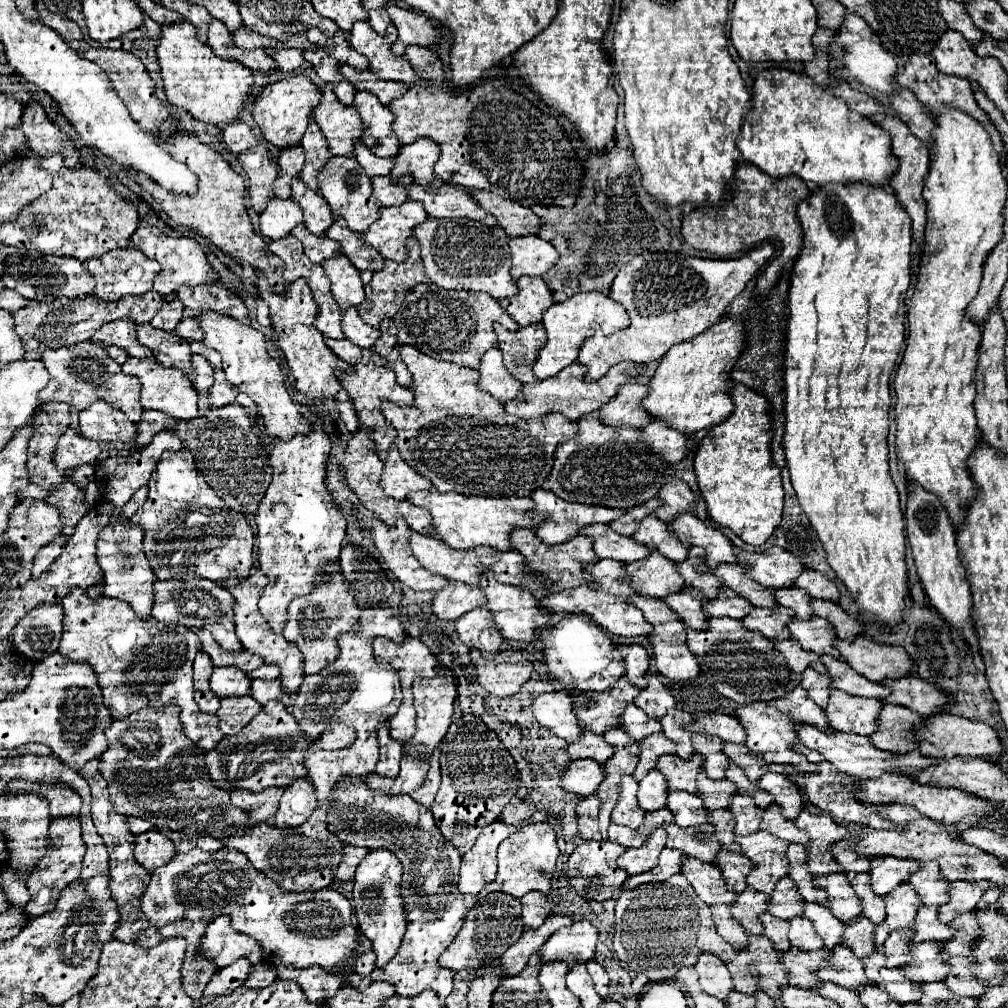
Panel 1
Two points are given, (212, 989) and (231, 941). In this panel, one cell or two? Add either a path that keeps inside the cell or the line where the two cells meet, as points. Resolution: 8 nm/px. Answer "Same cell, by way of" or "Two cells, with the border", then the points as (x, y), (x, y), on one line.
Two cells, with the border (217, 970), (226, 968), (227, 966), (234, 964), (238, 959), (244, 957), (248, 958), (254, 965)

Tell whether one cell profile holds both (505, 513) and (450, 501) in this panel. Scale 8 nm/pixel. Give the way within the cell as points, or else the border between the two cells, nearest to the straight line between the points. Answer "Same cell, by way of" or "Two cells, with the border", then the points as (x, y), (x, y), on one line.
Same cell, by way of (461, 501)

